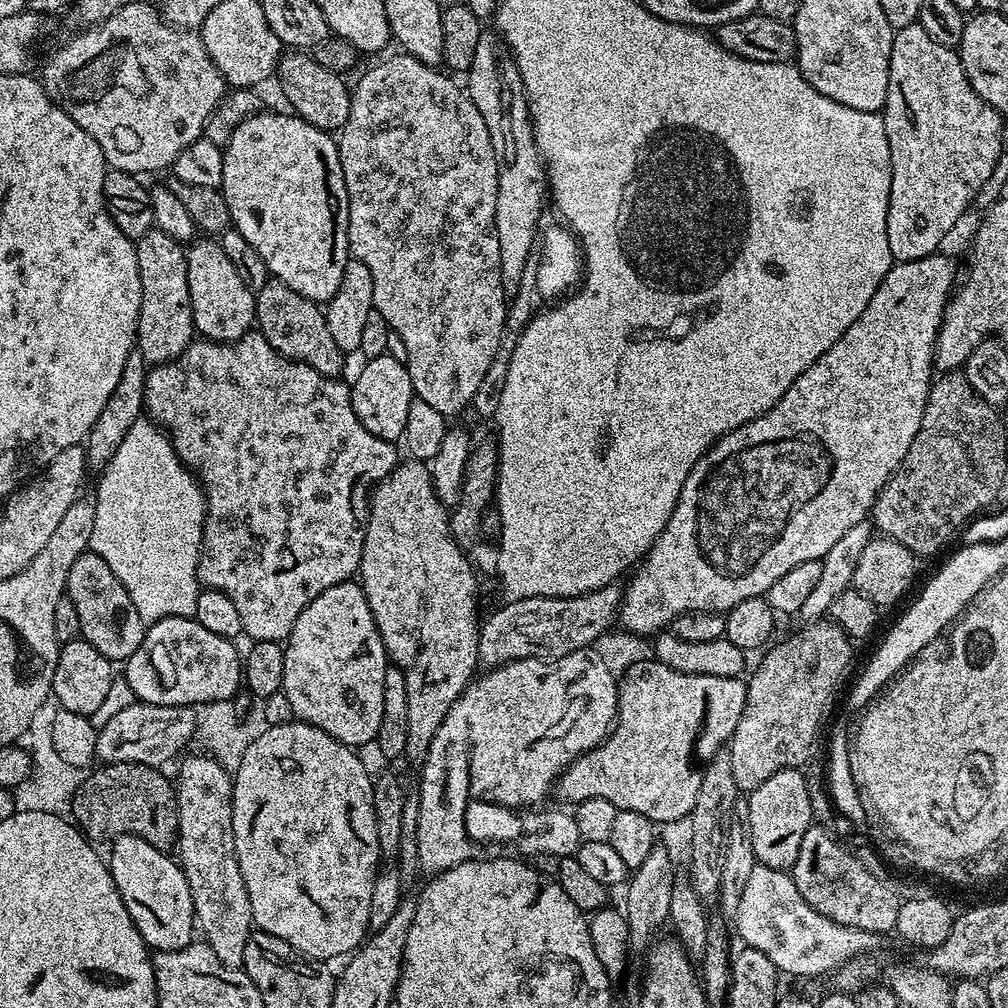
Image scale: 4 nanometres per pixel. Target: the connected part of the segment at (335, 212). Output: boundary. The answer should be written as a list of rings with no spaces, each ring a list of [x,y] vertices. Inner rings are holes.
[[[261,110],[255,116],[246,118],[240,123],[238,130],[234,130],[234,134],[230,134],[230,142],[224,148],[222,182],[219,189],[220,193],[226,198],[226,206],[230,210],[232,228],[238,234],[242,234],[242,238],[246,238],[246,242],[250,242],[250,246],[254,246],[254,250],[258,250],[258,254],[262,254],[262,262],[266,262],[269,273],[275,279],[286,282],[286,286],[290,286],[290,290],[302,294],[308,300],[327,302],[330,298],[334,298],[334,294],[338,294],[338,286],[342,286],[342,274],[346,270],[350,259],[346,178],[342,178],[342,162],[340,161],[340,150],[337,141],[329,133],[323,132],[321,128],[315,128],[313,124],[306,122],[300,116],[287,115],[283,116],[280,112]]]

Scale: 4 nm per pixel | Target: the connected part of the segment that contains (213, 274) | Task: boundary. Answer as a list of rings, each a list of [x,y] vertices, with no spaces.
[[[197,238],[187,245],[186,282],[190,286],[190,306],[195,331],[205,340],[230,344],[253,331],[256,322],[256,297],[238,278],[238,270],[226,258],[226,250],[212,238]]]

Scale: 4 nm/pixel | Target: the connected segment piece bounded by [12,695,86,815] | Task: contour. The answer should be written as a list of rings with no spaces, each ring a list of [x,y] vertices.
[[[48,696],[46,702],[42,702],[38,710],[34,712],[30,724],[19,738],[19,747],[27,750],[32,768],[30,774],[12,790],[17,811],[61,815],[67,811],[70,801],[73,800],[86,777],[81,769],[67,765],[54,750],[53,723],[60,708],[56,696]]]

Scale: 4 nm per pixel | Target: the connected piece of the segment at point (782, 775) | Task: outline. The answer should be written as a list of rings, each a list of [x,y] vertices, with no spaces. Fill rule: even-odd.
[[[798,768],[778,770],[778,774],[770,774],[762,786],[747,793],[748,802],[748,828],[750,838],[753,839],[754,854],[757,864],[765,864],[767,868],[773,868],[779,872],[788,872],[798,862],[798,849],[802,846],[802,837],[806,830],[812,827],[812,811],[810,810],[810,794],[806,791],[806,778],[803,771]]]

